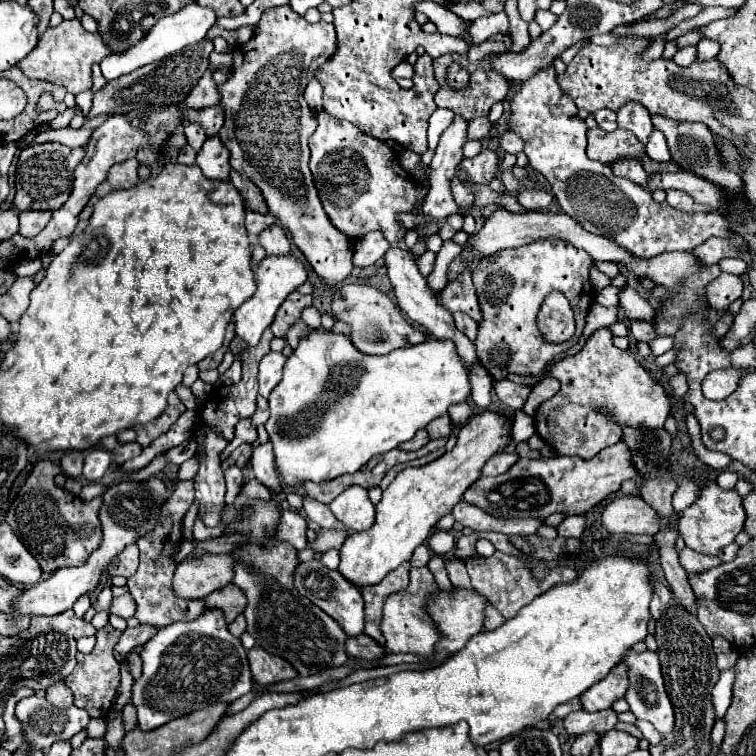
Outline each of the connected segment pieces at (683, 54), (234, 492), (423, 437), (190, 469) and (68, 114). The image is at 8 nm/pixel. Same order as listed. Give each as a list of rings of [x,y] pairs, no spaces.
[[[688,46],[688,48],[678,50],[678,52],[674,54],[674,62],[676,62],[678,66],[690,66],[694,60],[696,60],[696,46]]]
[[[228,468],[224,472],[226,476],[226,486],[228,486],[228,494],[226,494],[226,502],[232,504],[236,500],[236,496],[242,492],[242,486],[244,486],[244,476],[242,476],[242,470],[240,468]]]
[[[422,430],[422,432],[416,432],[416,436],[410,442],[402,442],[400,448],[402,450],[420,450],[426,442],[428,442],[428,434],[426,434],[426,430]]]
[[[196,456],[188,459],[182,465],[180,465],[178,479],[177,482],[180,480],[190,480],[193,479],[199,469],[199,460]]]
[[[79,106],[68,108],[63,113],[59,113],[56,118],[50,121],[50,124],[54,130],[67,127],[71,122],[75,112],[80,109]]]

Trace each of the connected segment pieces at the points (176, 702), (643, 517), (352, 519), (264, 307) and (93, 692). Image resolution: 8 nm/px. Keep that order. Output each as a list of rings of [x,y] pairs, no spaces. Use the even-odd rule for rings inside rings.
[[[206,610],[194,622],[160,628],[154,640],[144,644],[140,658],[144,670],[132,688],[132,704],[138,710],[138,726],[146,732],[216,702],[230,704],[252,690],[246,650],[240,638],[228,632],[224,616],[218,610]]]
[[[626,496],[606,504],[602,512],[602,526],[610,534],[654,534],[660,528],[658,514],[644,504],[642,498]]]
[[[362,486],[346,488],[346,492],[342,492],[330,504],[330,510],[352,532],[368,530],[376,518],[376,510],[368,498],[368,490]]]
[[[292,254],[288,256],[266,256],[254,270],[254,282],[256,292],[250,300],[246,300],[236,312],[234,312],[234,324],[236,324],[236,336],[242,338],[246,344],[256,346],[262,332],[272,324],[276,310],[286,300],[286,296],[296,290],[300,284],[306,282],[306,268],[300,260],[296,260]]]
[[[106,624],[104,628],[100,628],[96,632],[96,646],[90,654],[76,654],[76,668],[72,670],[72,674],[64,680],[70,690],[74,692],[74,704],[88,710],[92,718],[104,718],[112,706],[112,698],[118,690],[120,684],[120,662],[114,658],[114,646],[118,644],[118,638],[122,636],[122,630],[112,628],[110,624]]]

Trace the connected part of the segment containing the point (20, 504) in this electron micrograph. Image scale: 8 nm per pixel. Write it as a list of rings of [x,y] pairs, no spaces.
[[[40,460],[30,472],[28,480],[22,484],[6,514],[6,522],[46,574],[52,574],[64,566],[84,564],[86,556],[90,556],[90,552],[94,552],[102,540],[102,528],[98,520],[98,508],[102,500],[94,498],[92,502],[84,502],[64,488],[58,488],[54,484],[54,476],[58,472],[60,466],[52,464],[50,460]]]

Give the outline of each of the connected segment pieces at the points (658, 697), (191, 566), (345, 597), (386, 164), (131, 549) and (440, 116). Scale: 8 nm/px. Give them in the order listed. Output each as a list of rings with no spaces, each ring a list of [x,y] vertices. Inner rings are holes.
[[[630,648],[630,652],[624,654],[622,662],[628,666],[628,690],[624,694],[624,700],[628,702],[634,716],[640,720],[652,722],[660,734],[670,732],[670,728],[674,726],[674,710],[672,710],[672,704],[670,704],[666,690],[664,690],[664,678],[660,672],[658,654],[652,650],[636,652]]]
[[[190,554],[174,572],[174,592],[182,598],[204,598],[232,582],[234,560],[230,554]]]
[[[314,558],[310,562],[302,562],[296,568],[294,584],[302,596],[306,596],[318,608],[322,608],[328,616],[332,616],[344,628],[344,632],[348,636],[358,636],[364,632],[364,600],[362,600],[362,594],[356,588],[356,584],[342,578],[338,570],[328,570],[320,560]]]
[[[322,110],[318,114],[318,128],[310,138],[310,152],[312,152],[310,170],[314,176],[316,188],[320,192],[322,206],[326,208],[326,214],[330,216],[334,226],[338,226],[338,230],[342,230],[348,238],[362,238],[368,232],[382,232],[390,244],[396,244],[406,236],[408,230],[398,224],[396,216],[412,214],[414,208],[422,208],[428,188],[416,182],[406,170],[400,168],[394,150],[390,150],[382,140],[362,134],[348,120],[336,120],[334,116]]]
[[[136,544],[126,546],[124,552],[118,554],[118,556],[110,562],[108,574],[110,574],[110,576],[126,576],[126,578],[132,576],[132,574],[136,572],[136,568],[138,568],[138,554],[140,554],[140,550],[138,550]]]
[[[437,108],[428,121],[427,139],[428,147],[436,149],[442,132],[450,126],[454,113],[447,108]]]

